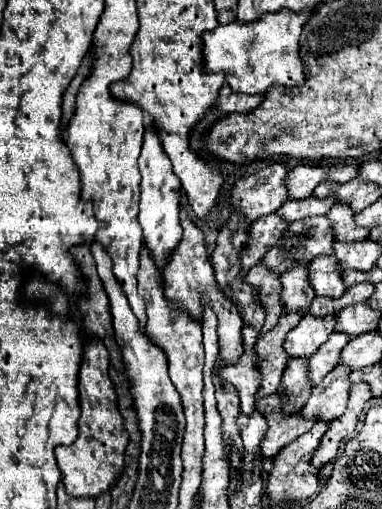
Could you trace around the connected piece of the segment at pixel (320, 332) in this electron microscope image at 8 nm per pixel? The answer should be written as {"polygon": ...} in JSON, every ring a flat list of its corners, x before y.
{"polygon":[[306,314,298,322,298,326,286,334,286,340,284,340,286,354,290,358,308,358,310,354,314,354,320,348,320,344,324,344,332,334,334,320,336,316,314,318]]}

